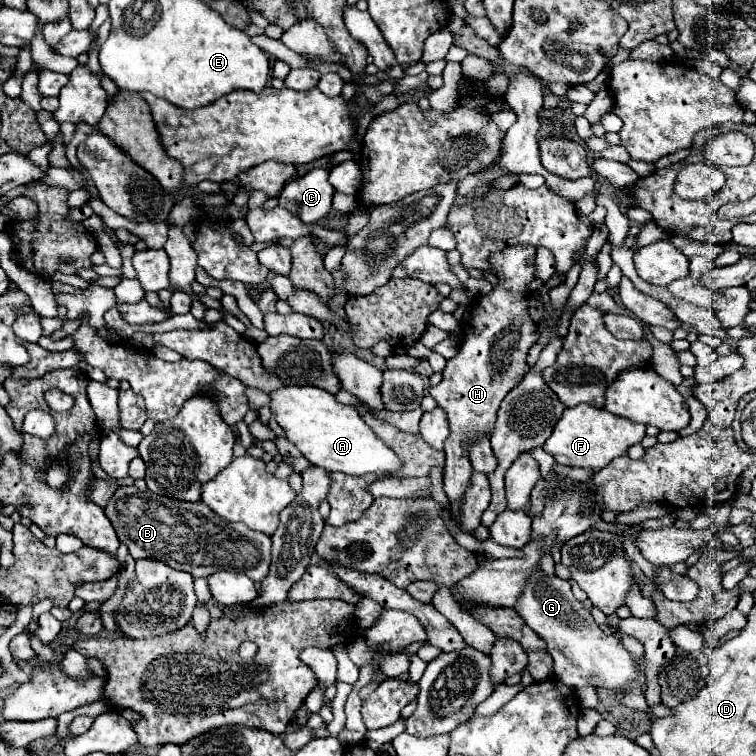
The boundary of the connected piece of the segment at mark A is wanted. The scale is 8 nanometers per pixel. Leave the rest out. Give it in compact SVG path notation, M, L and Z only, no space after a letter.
M288 385L270 393L270 397L270 409L278 425L286 431L286 439L290 439L312 465L356 477L392 477L404 465L404 461L366 425L362 415L354 407L338 403L332 393L318 387Z

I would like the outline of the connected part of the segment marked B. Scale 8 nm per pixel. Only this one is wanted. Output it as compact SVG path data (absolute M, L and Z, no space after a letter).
M118 487L106 515L116 529L120 543L132 551L134 559L158 559L174 569L188 571L194 577L210 577L216 571L244 573L260 583L270 565L270 537L244 527L242 523L228 523L208 509L204 503L174 501L152 491L132 487Z

